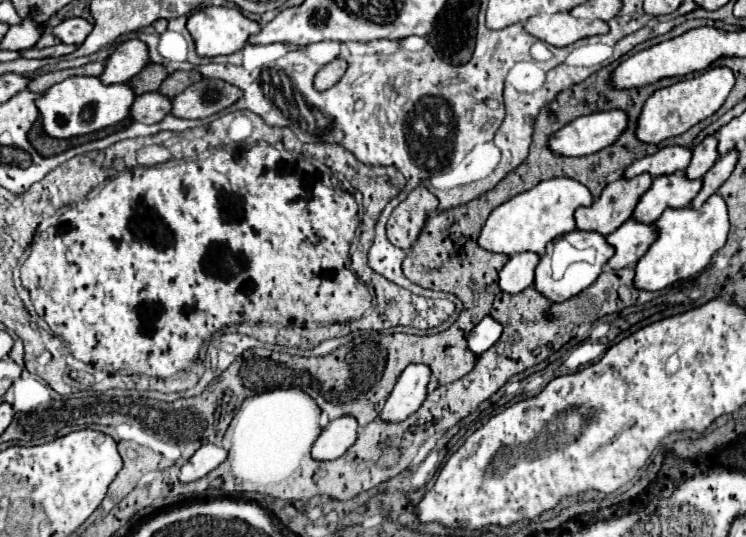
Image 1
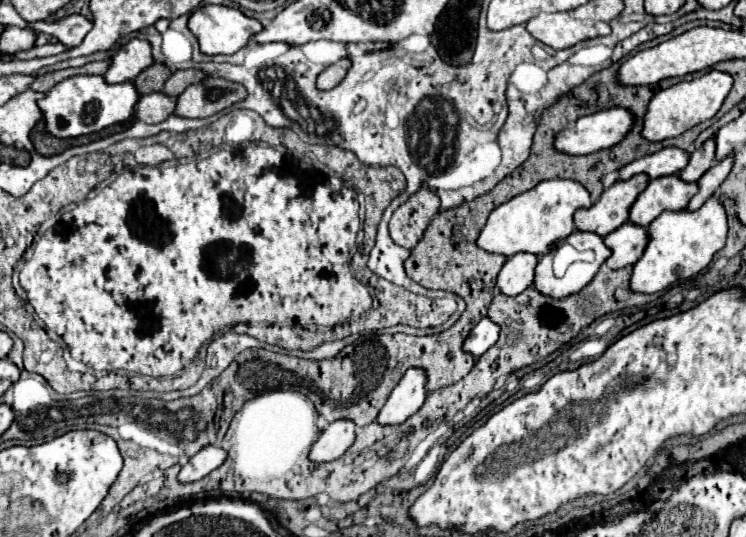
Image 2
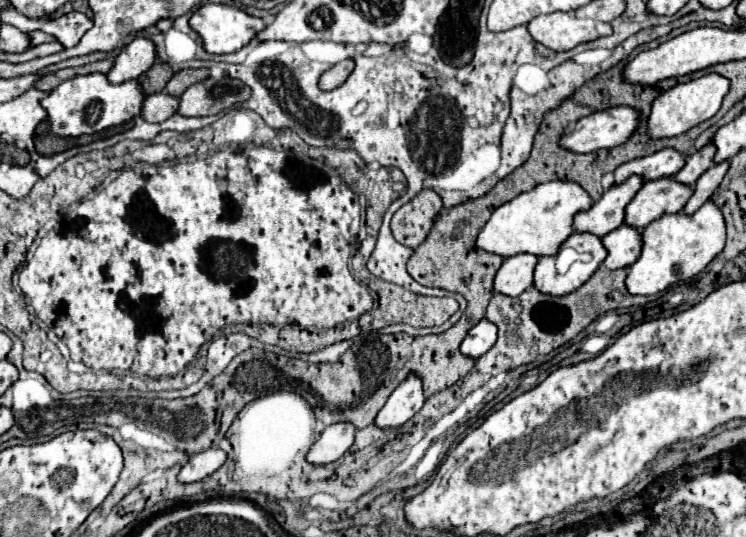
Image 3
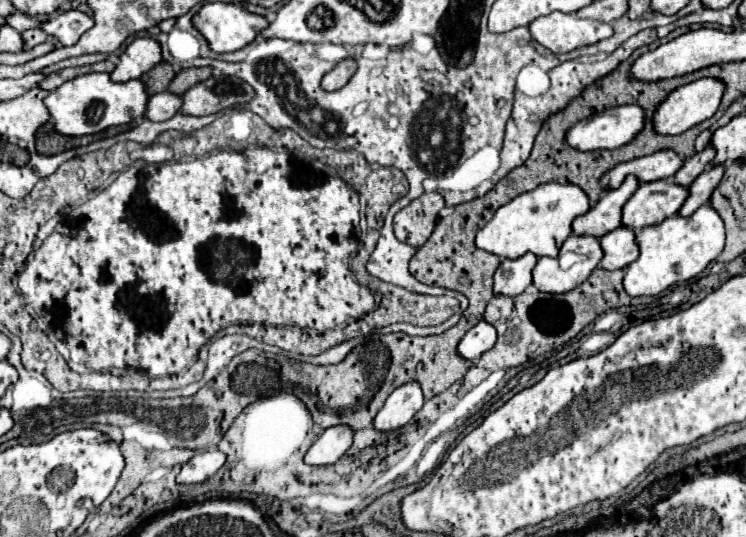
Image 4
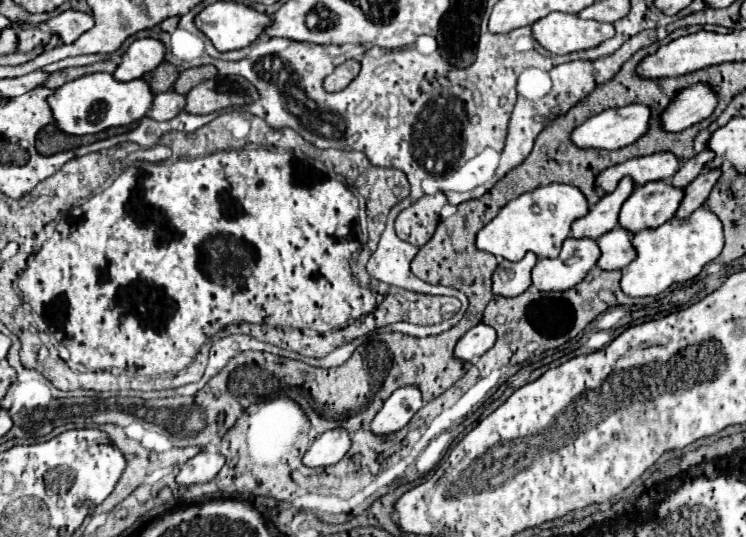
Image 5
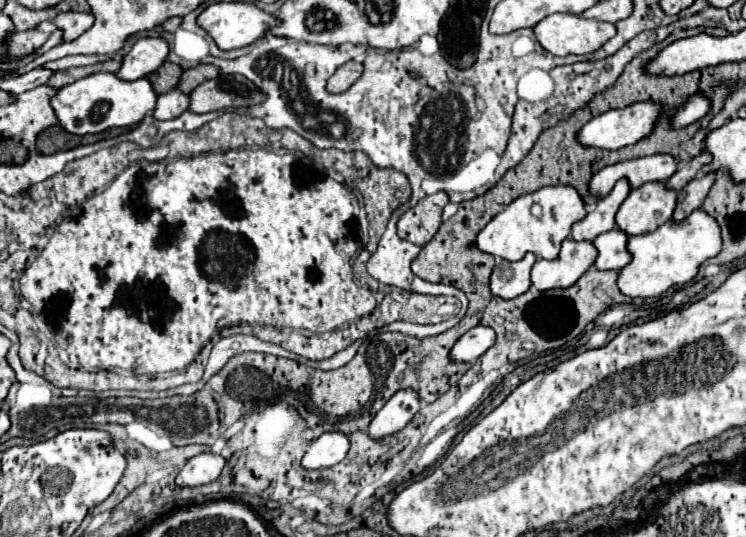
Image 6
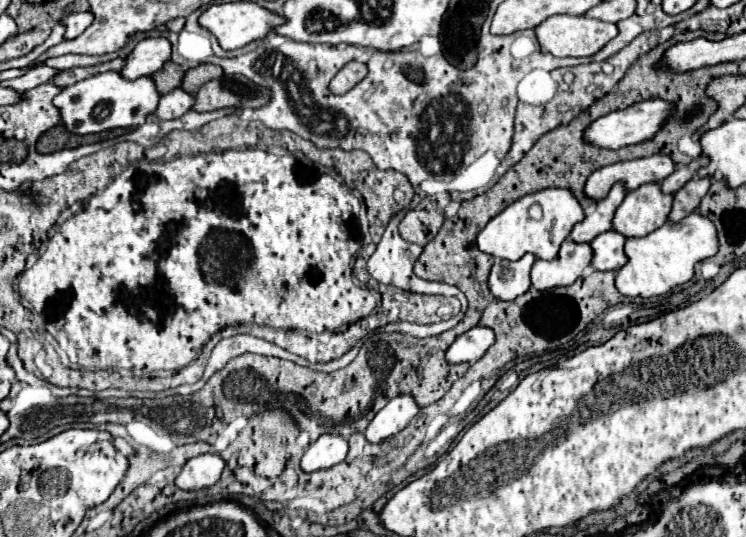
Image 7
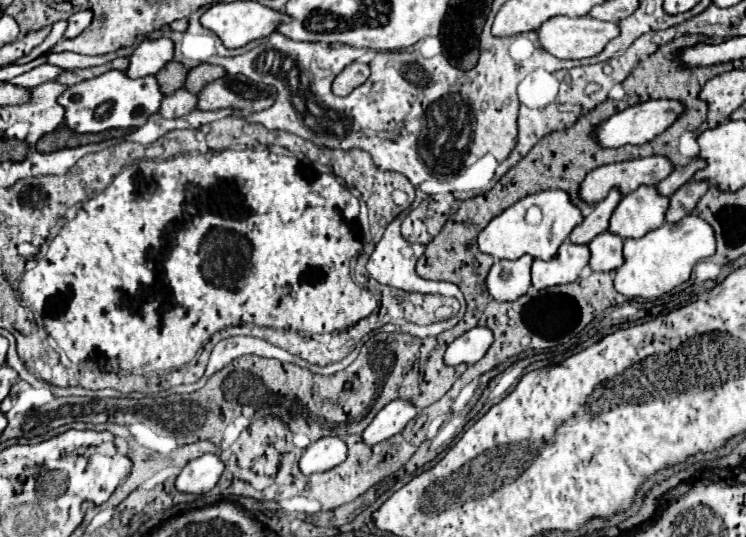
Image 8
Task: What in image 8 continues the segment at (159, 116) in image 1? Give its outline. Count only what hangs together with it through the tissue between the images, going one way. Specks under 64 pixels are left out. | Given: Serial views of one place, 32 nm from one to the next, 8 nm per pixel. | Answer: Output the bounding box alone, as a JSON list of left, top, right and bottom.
[160,88,198,118]

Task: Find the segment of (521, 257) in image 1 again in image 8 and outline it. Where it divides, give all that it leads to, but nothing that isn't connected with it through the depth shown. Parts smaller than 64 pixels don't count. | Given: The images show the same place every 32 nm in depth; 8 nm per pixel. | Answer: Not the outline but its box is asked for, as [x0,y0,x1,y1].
[486,256,532,302]

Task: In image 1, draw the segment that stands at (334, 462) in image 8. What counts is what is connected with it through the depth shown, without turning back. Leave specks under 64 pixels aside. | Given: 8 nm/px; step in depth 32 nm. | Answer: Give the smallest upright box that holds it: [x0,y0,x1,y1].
[312,416,358,460]

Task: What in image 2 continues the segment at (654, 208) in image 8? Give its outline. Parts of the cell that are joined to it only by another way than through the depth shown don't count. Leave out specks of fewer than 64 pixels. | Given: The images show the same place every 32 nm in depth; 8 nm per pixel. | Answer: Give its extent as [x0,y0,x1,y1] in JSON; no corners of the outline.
[628,174,696,226]

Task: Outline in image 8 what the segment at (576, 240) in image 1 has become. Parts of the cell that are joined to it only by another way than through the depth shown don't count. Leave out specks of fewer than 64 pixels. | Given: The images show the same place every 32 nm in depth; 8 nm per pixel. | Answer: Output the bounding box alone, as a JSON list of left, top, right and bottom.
[532,242,590,290]

